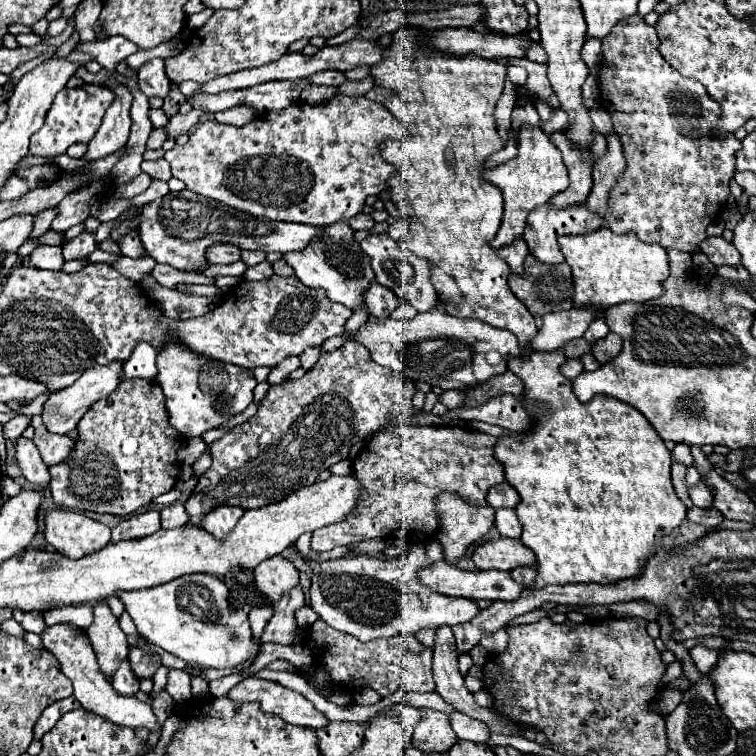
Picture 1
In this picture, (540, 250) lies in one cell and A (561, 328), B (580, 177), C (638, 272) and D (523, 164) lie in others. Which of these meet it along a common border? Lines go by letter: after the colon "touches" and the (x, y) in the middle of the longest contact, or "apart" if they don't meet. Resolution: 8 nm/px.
A: apart
B: touches (566, 206)
C: touches (568, 234)
D: touches (529, 213)

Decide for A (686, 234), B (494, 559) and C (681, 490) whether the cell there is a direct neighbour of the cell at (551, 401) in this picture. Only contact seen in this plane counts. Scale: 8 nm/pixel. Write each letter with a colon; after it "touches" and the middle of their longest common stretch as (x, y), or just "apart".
A: apart
B: touches (531, 550)
C: touches (674, 490)

